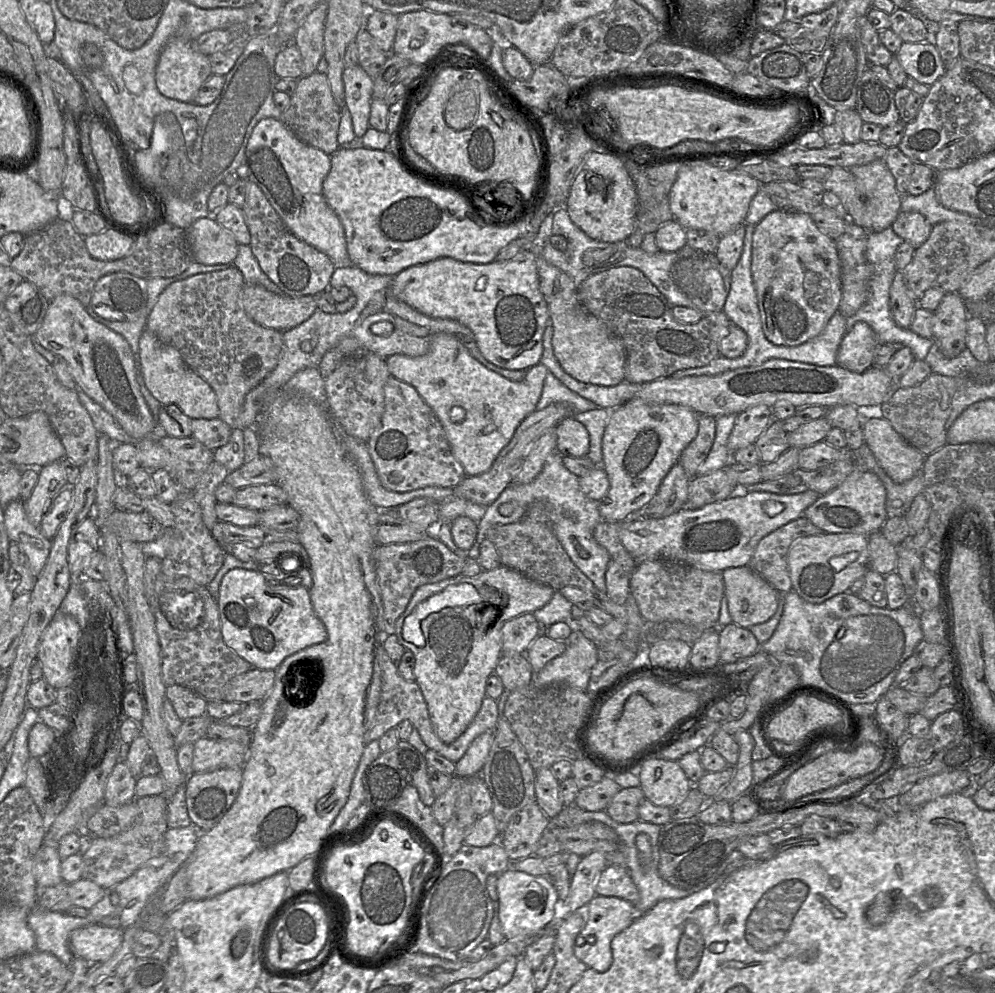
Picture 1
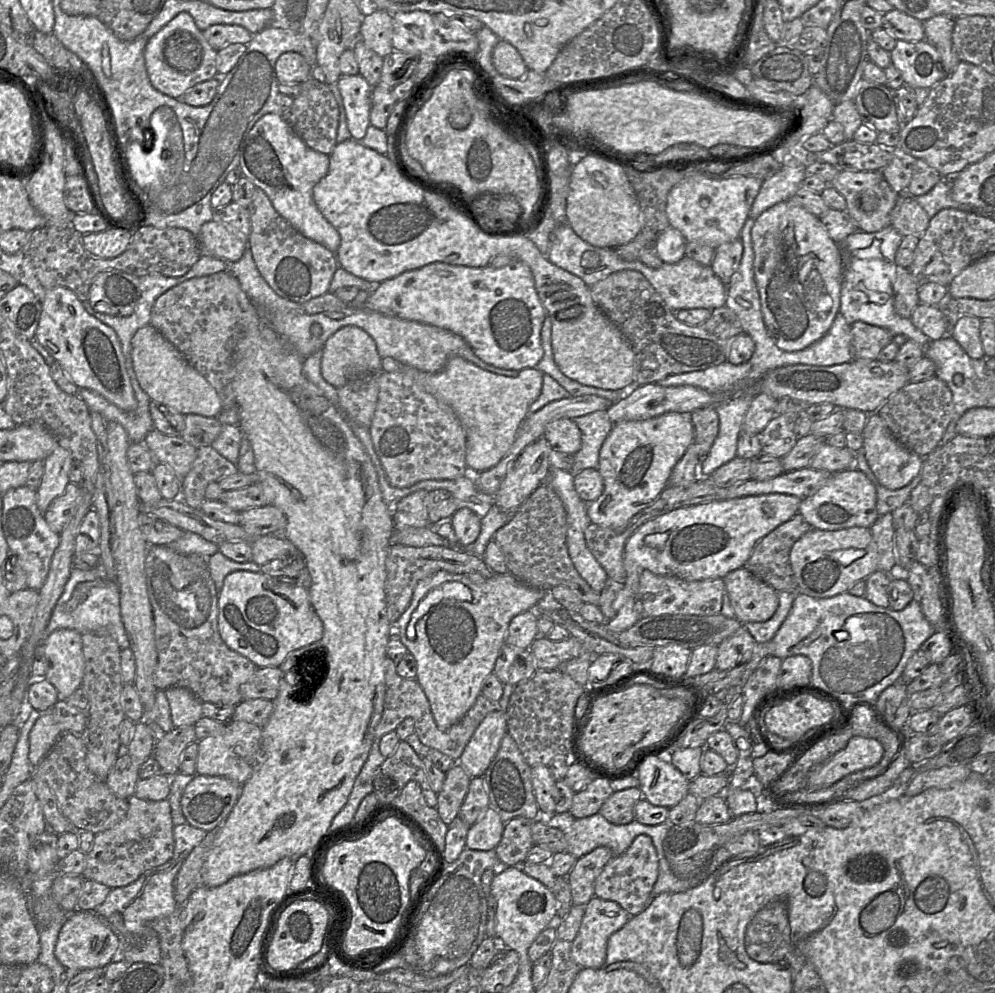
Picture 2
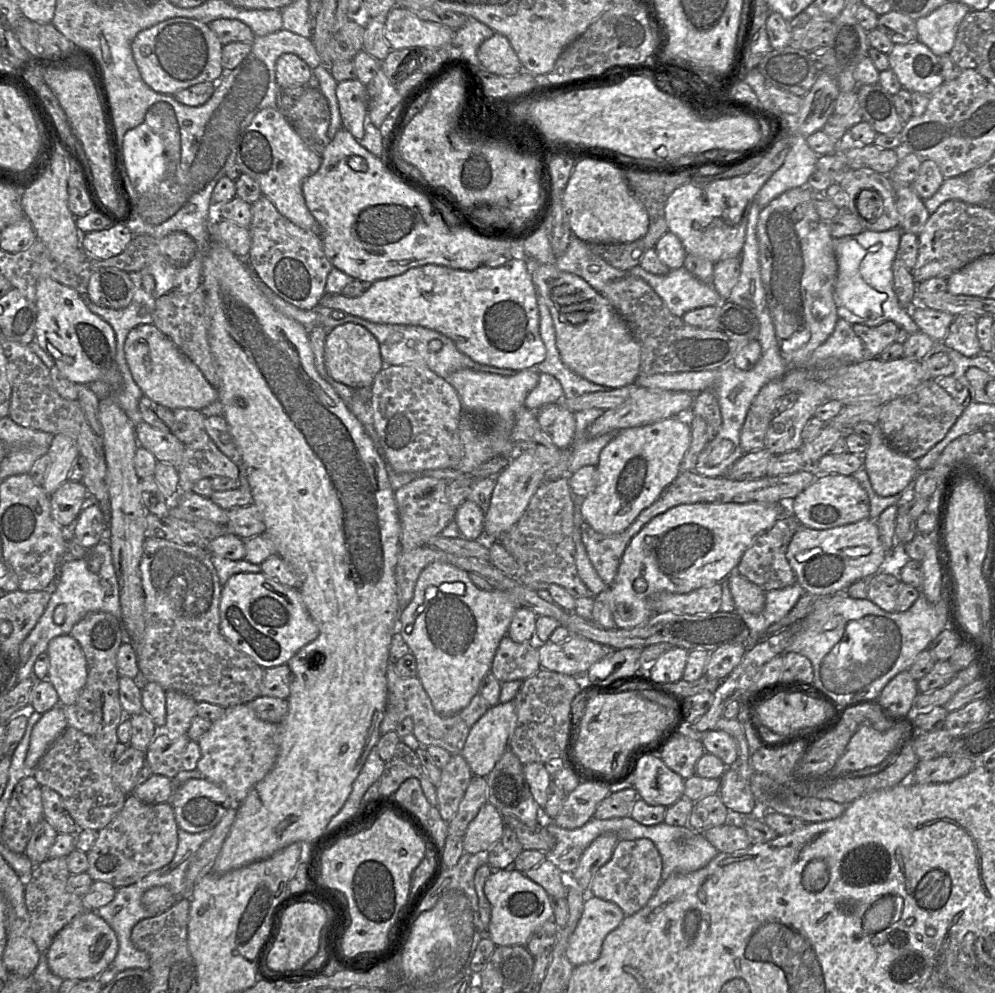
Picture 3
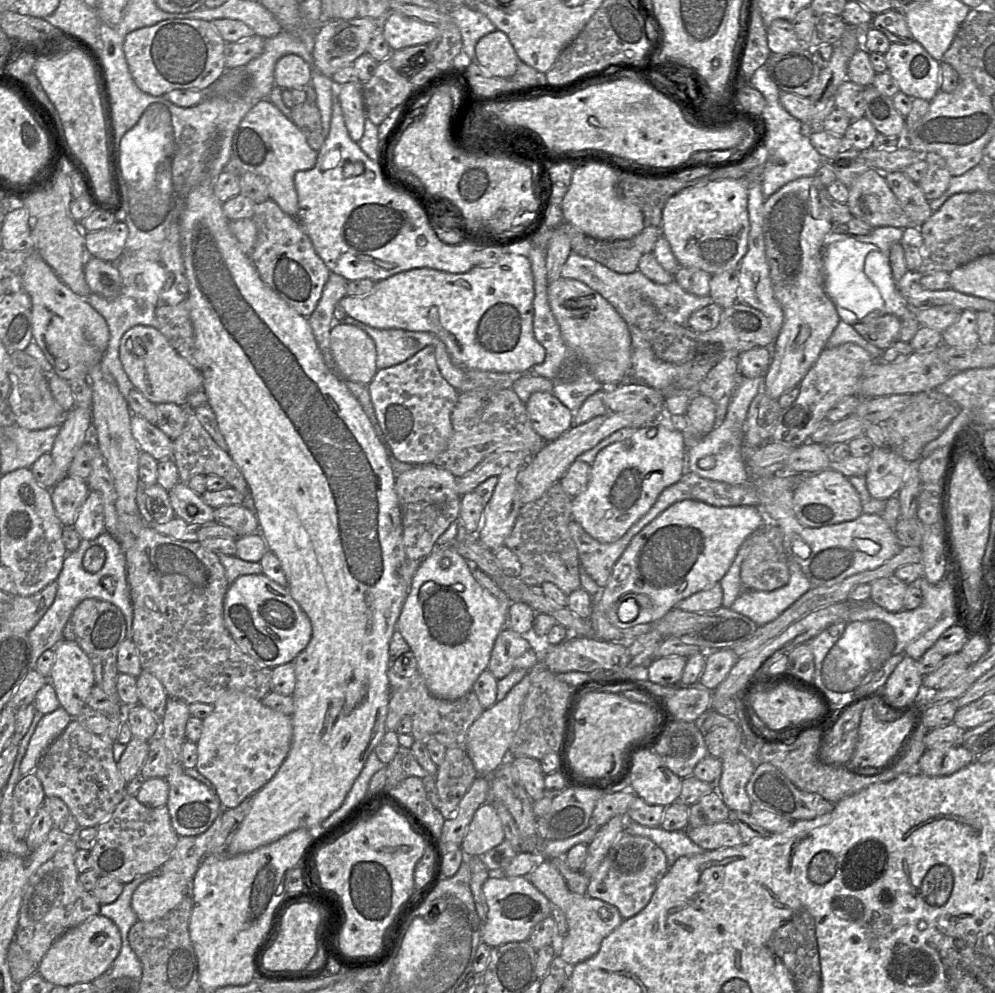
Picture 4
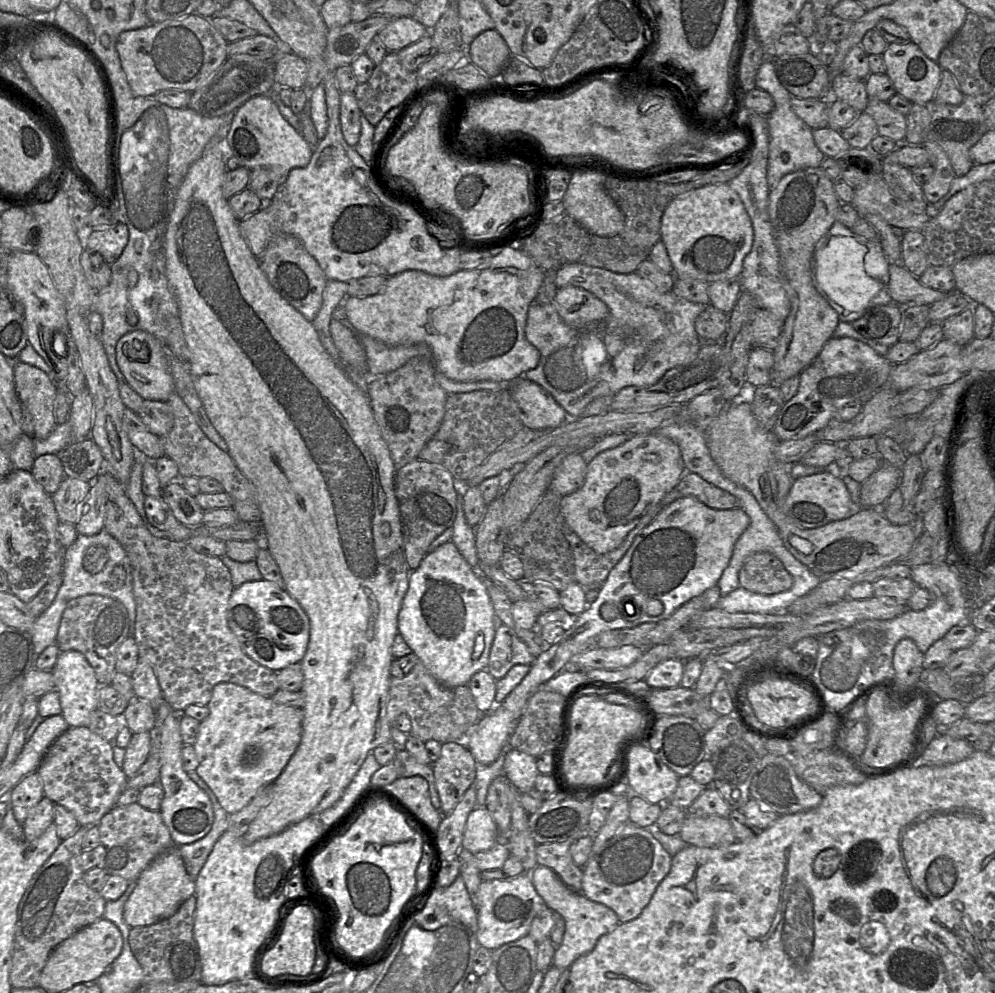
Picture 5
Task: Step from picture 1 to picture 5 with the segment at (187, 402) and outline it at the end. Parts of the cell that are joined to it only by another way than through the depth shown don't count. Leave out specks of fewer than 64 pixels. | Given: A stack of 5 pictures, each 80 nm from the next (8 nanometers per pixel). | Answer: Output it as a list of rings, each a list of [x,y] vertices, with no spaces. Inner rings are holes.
[[[136,330],[123,335],[116,344],[116,362],[126,383],[143,399],[167,401],[174,393],[174,381],[165,344],[154,335]]]

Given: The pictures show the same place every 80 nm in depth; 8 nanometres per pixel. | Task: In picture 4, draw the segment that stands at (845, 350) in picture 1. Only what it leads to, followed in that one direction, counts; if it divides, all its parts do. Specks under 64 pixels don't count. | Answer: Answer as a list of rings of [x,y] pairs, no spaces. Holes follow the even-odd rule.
[[[885,314],[867,322],[853,325],[859,335],[872,345],[886,350],[899,340],[902,320],[893,314]]]

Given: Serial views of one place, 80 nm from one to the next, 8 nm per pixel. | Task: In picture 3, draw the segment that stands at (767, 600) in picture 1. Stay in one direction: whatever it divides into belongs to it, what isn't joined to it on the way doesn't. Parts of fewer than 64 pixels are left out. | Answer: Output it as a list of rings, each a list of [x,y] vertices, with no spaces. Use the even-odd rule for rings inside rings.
[[[738,572],[728,576],[728,585],[736,610],[758,614],[765,606],[765,591]]]

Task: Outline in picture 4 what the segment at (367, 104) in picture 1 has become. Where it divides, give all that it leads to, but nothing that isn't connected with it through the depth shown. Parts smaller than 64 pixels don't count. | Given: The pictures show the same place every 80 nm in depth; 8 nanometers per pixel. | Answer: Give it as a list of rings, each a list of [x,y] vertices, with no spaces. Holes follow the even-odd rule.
[[[358,81],[337,86],[337,98],[341,105],[344,123],[350,138],[356,143],[363,136],[366,119],[361,84]]]

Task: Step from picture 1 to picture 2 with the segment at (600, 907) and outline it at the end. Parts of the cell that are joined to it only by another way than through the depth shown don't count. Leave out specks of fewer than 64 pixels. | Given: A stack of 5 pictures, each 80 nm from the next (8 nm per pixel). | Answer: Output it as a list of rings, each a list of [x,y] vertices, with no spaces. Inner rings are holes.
[[[593,896],[585,906],[579,931],[572,942],[572,960],[581,968],[601,968],[609,937],[631,917],[618,903]]]

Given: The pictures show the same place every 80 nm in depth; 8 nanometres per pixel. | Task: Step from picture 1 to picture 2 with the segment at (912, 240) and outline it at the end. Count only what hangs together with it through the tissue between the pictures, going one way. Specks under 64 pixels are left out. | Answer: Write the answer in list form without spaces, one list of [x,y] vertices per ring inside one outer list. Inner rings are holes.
[[[899,193],[892,210],[891,226],[903,237],[920,238],[928,227],[930,217],[908,193]]]

